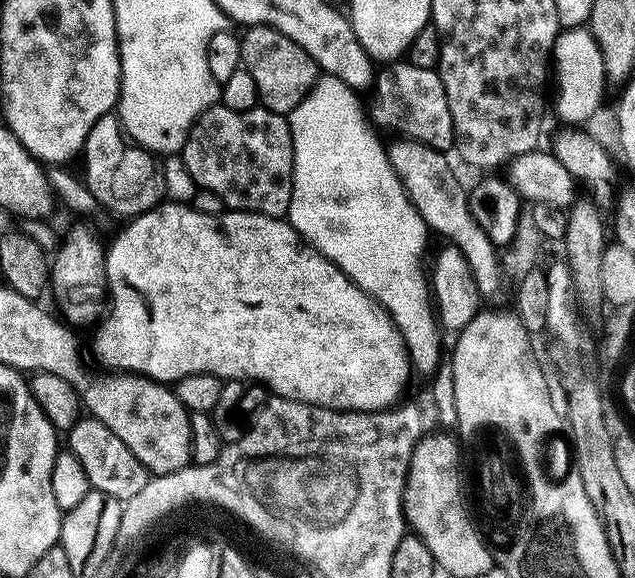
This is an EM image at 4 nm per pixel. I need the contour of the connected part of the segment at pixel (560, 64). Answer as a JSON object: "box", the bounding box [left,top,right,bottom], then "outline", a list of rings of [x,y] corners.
{"box":[552,26,608,126],"outline":[[[579,26],[565,29],[559,33],[557,42],[554,44],[552,60],[554,63],[554,75],[556,74],[556,84],[558,86],[556,112],[562,121],[568,124],[574,124],[570,126],[582,126],[582,123],[588,121],[597,112],[602,102],[604,84],[608,82],[603,54],[599,48],[599,44],[587,27]]]}

